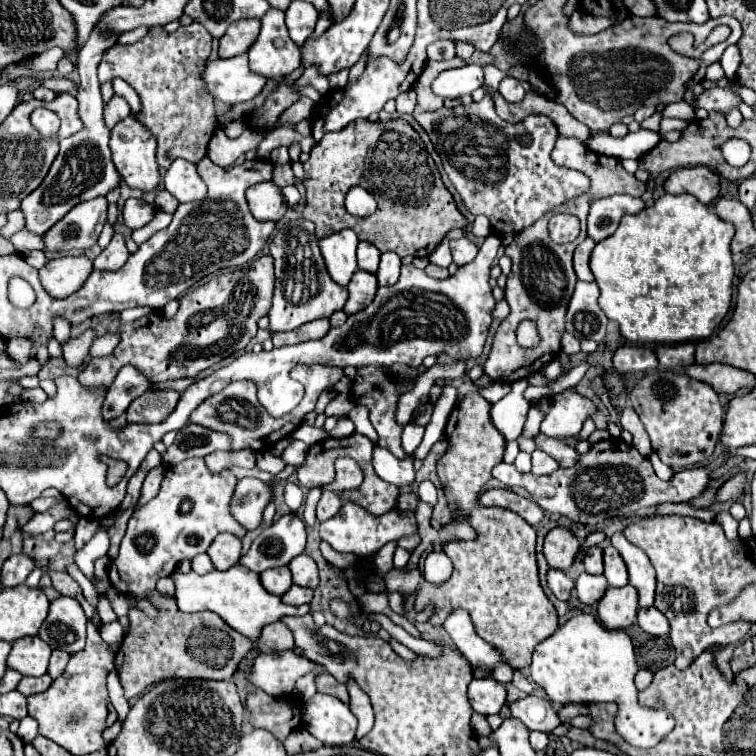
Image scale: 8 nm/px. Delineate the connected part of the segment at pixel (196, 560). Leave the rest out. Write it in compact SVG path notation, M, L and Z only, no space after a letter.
M198 554L198 556L194 556L194 558L190 560L190 568L192 568L192 572L196 572L196 574L206 574L206 572L214 570L208 554Z

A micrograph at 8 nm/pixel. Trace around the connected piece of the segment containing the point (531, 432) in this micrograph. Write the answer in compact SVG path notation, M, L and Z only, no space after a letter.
M531 406L528 414L527 420L525 422L524 430L522 436L534 437L540 432L540 424L544 418L544 413L538 408L538 406Z

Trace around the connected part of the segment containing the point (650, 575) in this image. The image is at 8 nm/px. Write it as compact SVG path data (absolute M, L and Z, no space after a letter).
M614 532L610 536L612 546L622 554L628 574L630 574L630 584L638 590L640 594L640 608L650 608L654 606L654 590L656 590L656 574L652 568L652 562L648 560L646 554L642 554L640 548L630 544L622 532Z

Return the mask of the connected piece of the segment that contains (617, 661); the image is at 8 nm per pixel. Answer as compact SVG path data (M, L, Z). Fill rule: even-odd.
M592 614L572 616L552 636L534 648L530 664L532 680L540 684L550 702L558 704L592 704L614 702L618 705L616 731L636 748L656 746L672 728L674 718L664 708L646 708L638 704L638 690L634 676L638 662L630 636L624 630L604 628Z

